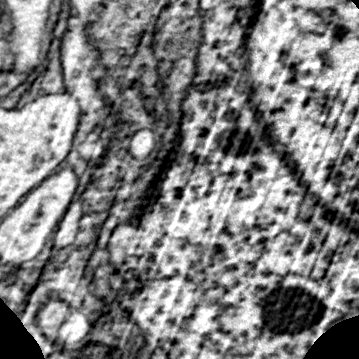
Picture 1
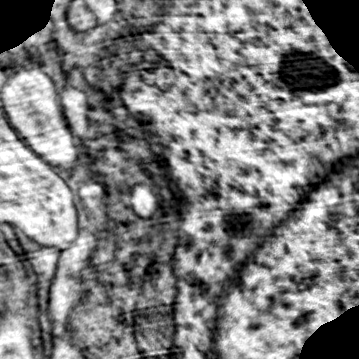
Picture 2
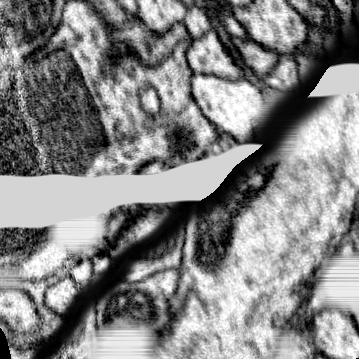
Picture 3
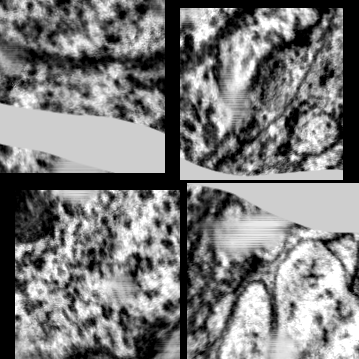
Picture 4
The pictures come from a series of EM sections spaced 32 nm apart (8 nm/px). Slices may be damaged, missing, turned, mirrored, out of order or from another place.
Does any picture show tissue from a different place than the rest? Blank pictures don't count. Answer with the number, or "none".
3

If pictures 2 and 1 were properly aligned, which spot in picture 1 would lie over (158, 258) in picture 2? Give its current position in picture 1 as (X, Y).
(165, 97)

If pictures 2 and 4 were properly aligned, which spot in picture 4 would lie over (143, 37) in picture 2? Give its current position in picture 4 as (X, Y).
(124, 350)

